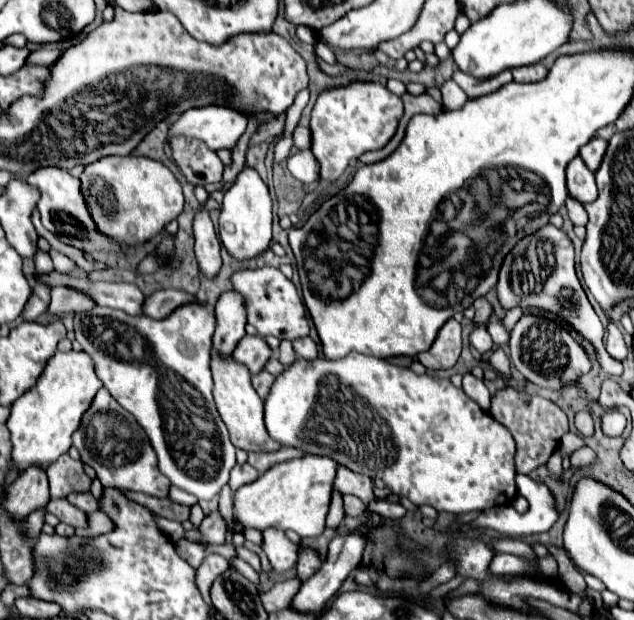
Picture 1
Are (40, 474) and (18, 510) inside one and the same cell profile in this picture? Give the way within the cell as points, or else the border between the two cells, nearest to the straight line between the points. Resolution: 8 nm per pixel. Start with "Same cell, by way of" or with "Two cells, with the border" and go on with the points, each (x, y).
Same cell, by way of (44, 485)

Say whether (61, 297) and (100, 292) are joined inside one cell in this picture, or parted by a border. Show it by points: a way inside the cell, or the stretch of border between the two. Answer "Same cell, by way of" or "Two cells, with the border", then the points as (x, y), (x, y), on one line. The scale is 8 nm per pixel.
Two cells, with the border (51, 288), (67, 286), (67, 288), (73, 290), (77, 289), (77, 292), (86, 293), (86, 295), (92, 297), (92, 299), (96, 301), (97, 306)

